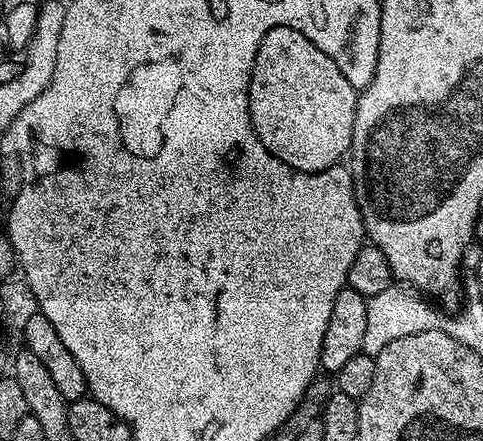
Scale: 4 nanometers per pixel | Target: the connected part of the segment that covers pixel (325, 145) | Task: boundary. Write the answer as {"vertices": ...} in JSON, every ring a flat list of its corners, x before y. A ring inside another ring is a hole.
{"vertices":[[291,27,270,28,258,41,255,58,255,69,250,72,249,80,249,118,259,143,271,156,300,173,322,172,341,161,338,159,343,159,350,149,355,122,358,92,353,81,340,72,338,64,322,48],[270,84,278,84,278,100,270,100]]}

